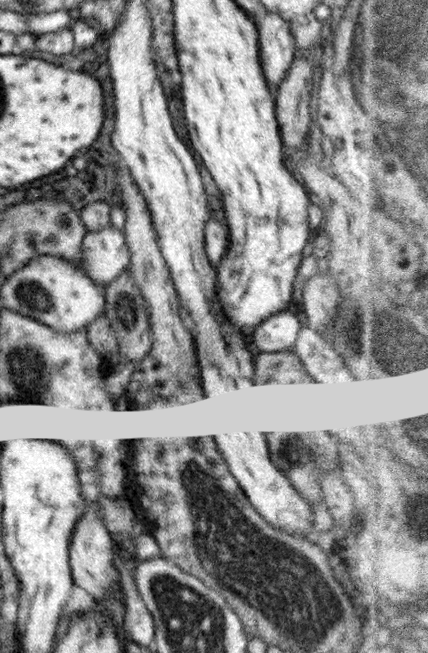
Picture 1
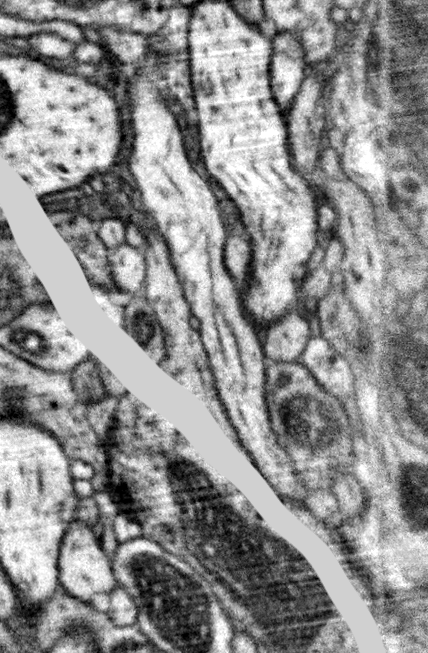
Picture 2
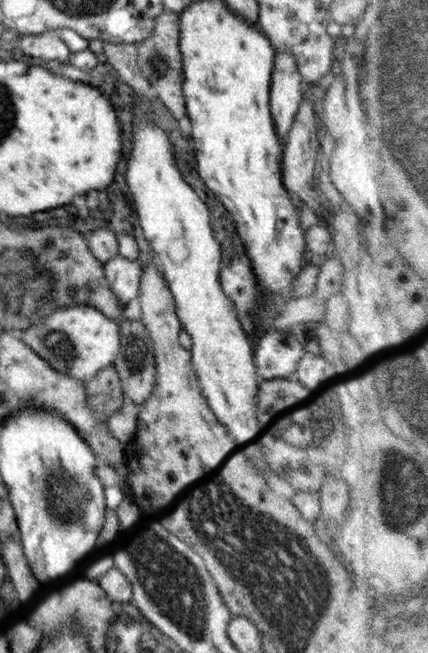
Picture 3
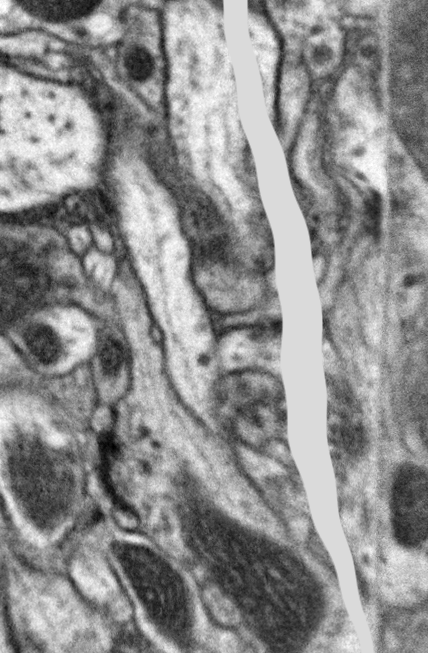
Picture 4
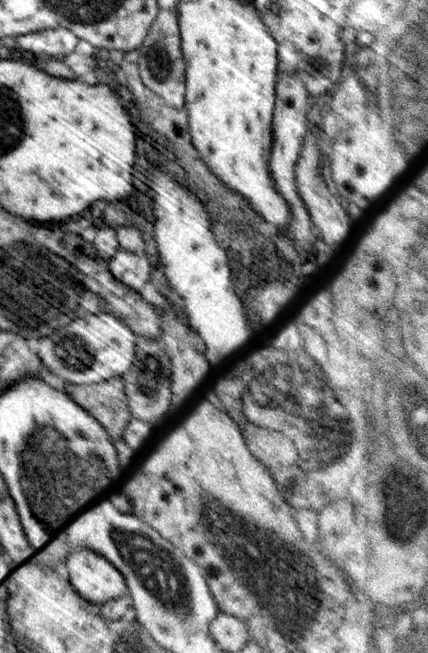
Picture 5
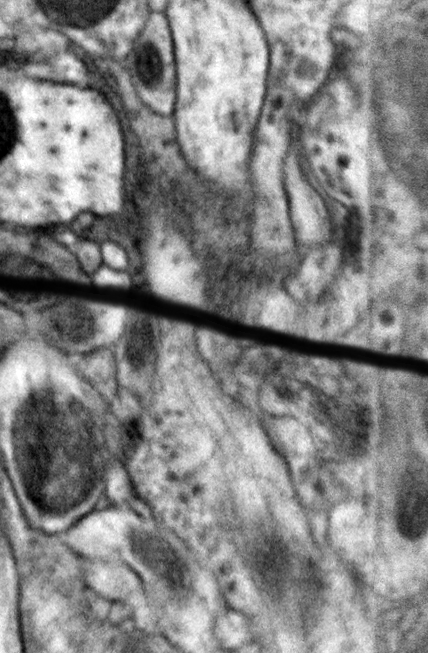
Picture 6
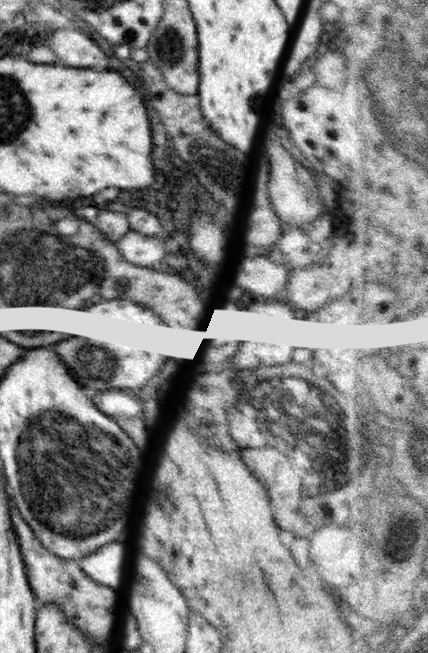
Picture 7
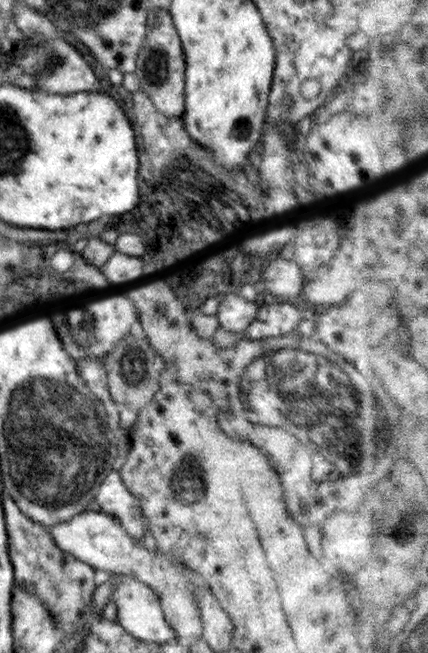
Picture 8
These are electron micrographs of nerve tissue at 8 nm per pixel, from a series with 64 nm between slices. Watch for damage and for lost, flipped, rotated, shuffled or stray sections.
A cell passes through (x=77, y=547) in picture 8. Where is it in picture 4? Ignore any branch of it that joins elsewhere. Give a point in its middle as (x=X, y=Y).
(x=167, y=608)

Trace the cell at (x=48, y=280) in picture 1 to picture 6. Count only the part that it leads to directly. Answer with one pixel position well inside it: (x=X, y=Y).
(x=96, y=313)

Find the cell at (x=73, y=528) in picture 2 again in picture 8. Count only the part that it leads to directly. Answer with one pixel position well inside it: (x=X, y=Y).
(x=140, y=611)

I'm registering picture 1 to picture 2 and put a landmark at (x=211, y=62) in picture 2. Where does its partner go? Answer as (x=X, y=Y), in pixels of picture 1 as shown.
(x=197, y=26)

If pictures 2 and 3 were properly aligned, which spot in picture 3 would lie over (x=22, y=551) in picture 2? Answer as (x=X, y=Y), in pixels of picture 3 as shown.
(x=49, y=561)

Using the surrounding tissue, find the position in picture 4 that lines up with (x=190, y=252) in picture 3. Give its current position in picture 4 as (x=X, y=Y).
(x=161, y=249)

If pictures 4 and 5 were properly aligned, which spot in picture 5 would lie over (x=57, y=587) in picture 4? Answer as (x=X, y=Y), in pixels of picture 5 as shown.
(x=54, y=580)

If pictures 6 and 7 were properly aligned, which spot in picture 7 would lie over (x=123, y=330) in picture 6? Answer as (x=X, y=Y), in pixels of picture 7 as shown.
(x=148, y=374)

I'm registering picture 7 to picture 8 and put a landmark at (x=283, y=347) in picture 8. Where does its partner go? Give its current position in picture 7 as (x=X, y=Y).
(x=272, y=373)

